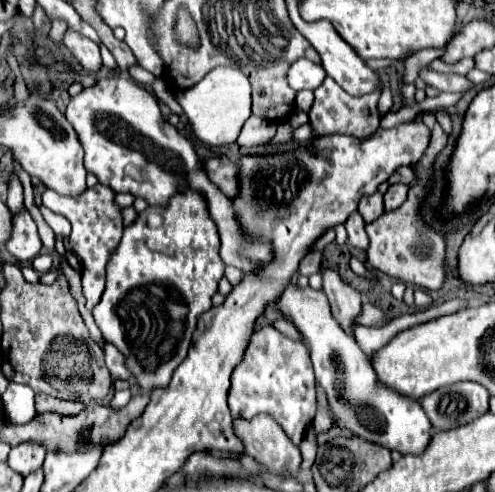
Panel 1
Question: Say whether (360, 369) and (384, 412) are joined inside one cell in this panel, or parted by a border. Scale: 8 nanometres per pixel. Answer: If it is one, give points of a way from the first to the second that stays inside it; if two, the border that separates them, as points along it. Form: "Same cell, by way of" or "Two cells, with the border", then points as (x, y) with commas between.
Same cell, by way of (365, 392)

